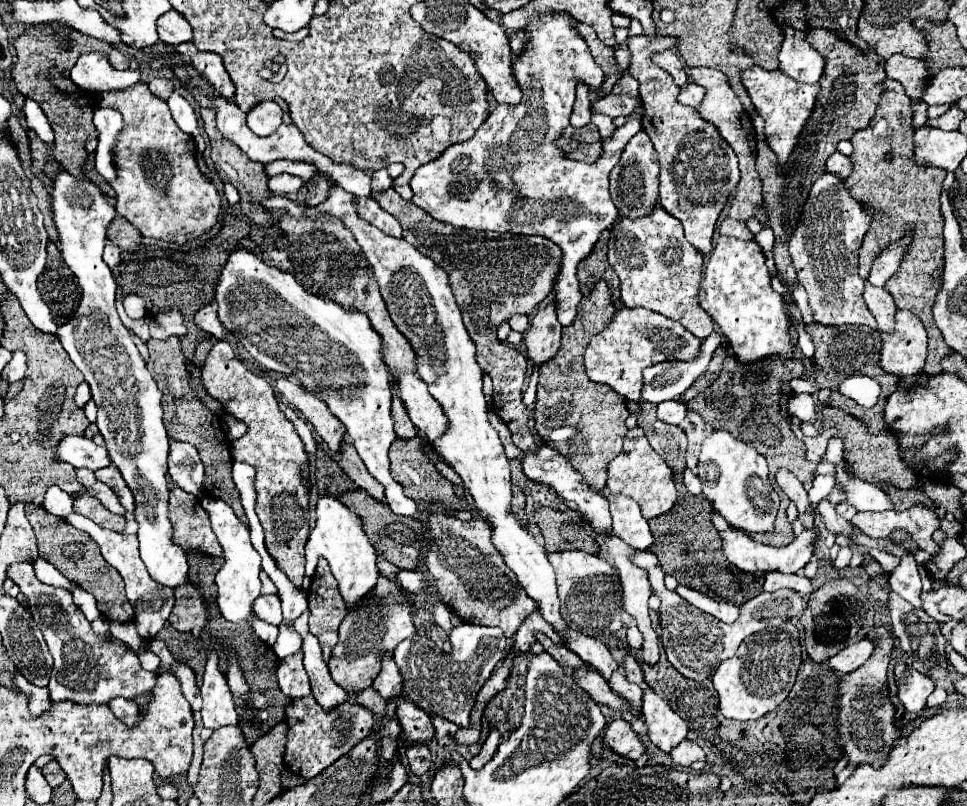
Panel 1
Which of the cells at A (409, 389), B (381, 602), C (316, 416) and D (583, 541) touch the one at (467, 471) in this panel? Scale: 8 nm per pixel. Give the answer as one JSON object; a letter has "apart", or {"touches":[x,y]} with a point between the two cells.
{"A":{"touches":[437,403]},"B":"apart","C":"apart","D":{"touches":[543,545]}}

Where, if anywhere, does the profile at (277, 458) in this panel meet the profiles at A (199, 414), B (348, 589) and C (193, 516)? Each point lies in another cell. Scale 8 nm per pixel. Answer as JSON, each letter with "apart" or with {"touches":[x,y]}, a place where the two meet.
{"A":{"touches":[230,451]},"B":{"touches":[305,554]},"C":"apart"}

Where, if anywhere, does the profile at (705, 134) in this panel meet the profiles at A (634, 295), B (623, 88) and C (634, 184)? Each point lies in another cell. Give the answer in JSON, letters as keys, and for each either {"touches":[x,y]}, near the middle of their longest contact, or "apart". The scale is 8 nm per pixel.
{"A":{"touches":[683,230]},"B":{"touches":[635,81]},"C":{"touches":[658,162]}}

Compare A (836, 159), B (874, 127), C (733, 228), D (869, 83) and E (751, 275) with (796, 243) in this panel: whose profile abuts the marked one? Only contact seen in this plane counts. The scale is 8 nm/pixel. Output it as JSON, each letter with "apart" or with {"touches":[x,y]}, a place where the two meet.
{"A":{"touches":[834,175]},"B":{"touches":[868,227]},"C":"apart","D":{"touches":[796,227]},"E":"apart"}

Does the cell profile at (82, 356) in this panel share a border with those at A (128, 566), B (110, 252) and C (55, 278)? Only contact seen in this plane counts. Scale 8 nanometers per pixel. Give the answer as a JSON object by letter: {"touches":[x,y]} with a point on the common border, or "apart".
{"A":{"touches":[138,542]},"B":{"touches":[103,259]},"C":{"touches":[77,283]}}

